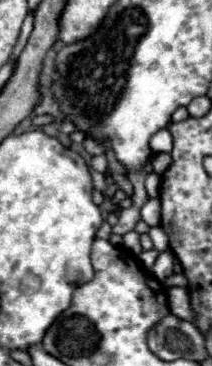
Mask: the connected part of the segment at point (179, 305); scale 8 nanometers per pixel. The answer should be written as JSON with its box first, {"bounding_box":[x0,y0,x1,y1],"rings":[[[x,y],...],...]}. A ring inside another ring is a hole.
{"bounding_box":[167,288,195,322],"rings":[[[169,288],[167,290],[167,302],[169,302],[169,310],[189,322],[195,322],[195,312],[191,308],[191,298],[187,288]]]}

